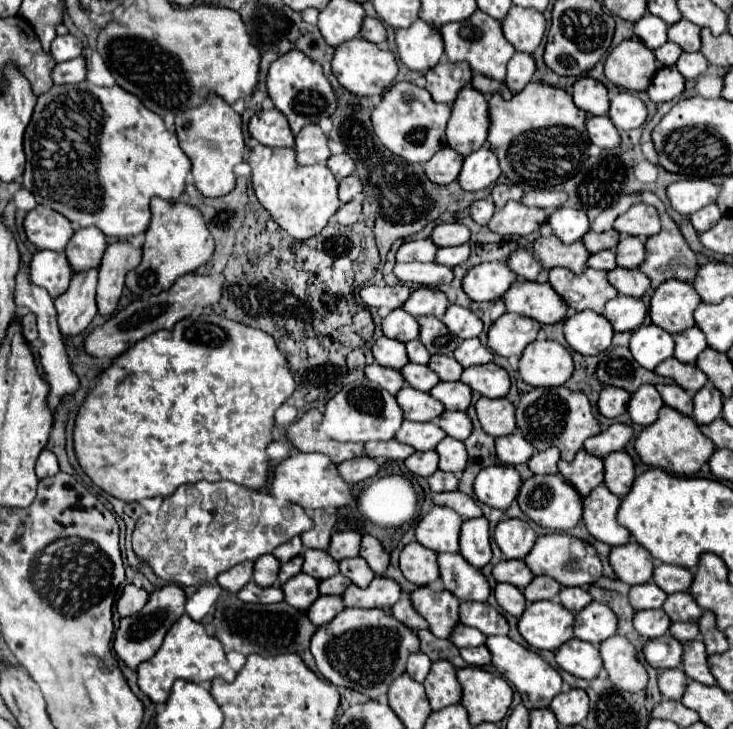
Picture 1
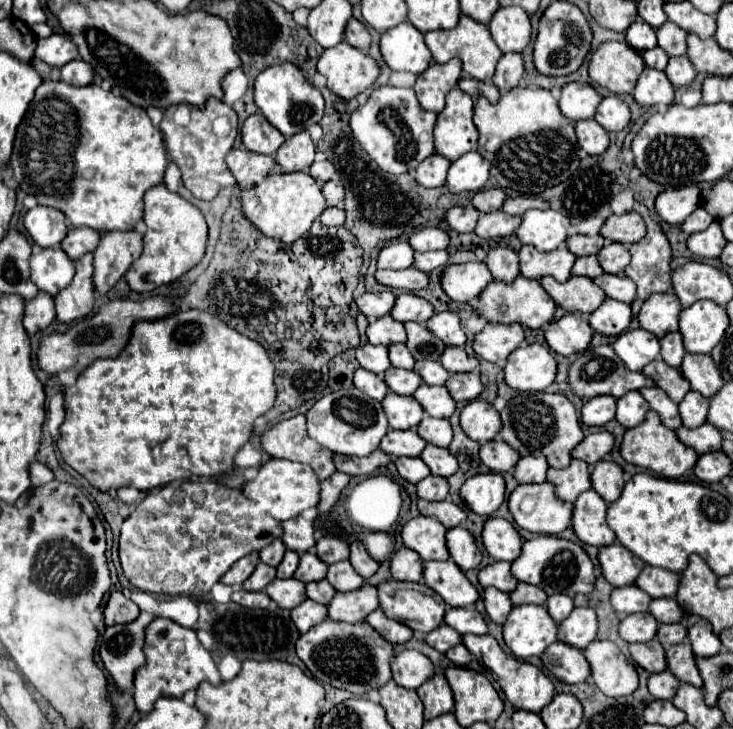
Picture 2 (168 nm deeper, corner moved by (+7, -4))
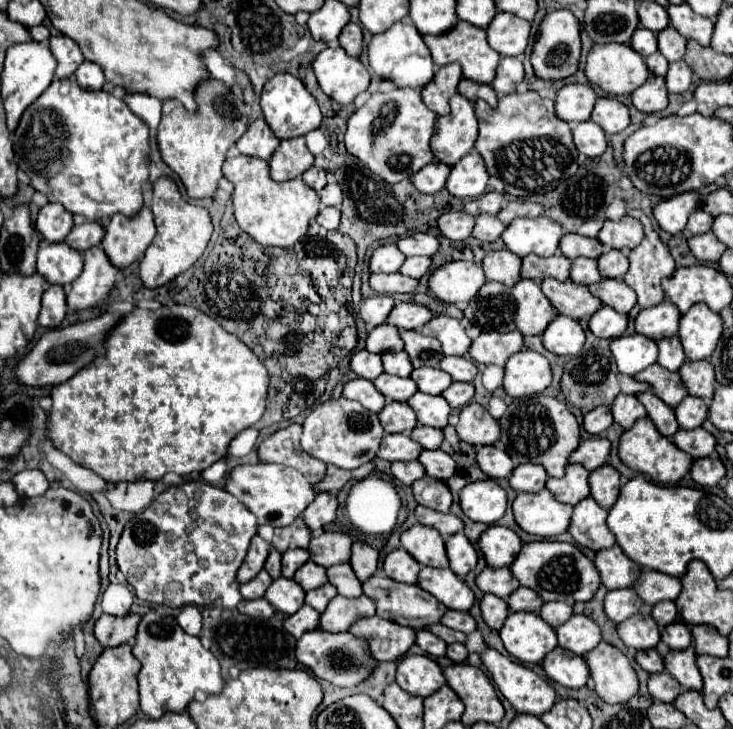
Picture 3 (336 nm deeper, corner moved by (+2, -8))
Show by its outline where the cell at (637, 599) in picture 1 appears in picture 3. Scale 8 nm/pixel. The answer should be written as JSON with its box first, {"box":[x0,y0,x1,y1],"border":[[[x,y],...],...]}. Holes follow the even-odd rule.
{"box":[603,589,643,623],"border":[[[613,589],[613,591],[607,591],[603,599],[603,607],[611,621],[621,623],[631,615],[635,615],[643,607],[643,601],[637,597],[633,589]]]}

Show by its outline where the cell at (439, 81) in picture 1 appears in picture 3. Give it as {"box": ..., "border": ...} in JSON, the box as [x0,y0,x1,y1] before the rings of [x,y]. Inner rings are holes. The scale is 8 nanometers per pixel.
{"box":[421,63,463,115],"border":[[[457,63],[441,67],[435,73],[435,77],[421,89],[423,103],[437,115],[447,115],[449,99],[457,93],[457,85],[459,85],[461,77],[463,77],[463,73]]]}

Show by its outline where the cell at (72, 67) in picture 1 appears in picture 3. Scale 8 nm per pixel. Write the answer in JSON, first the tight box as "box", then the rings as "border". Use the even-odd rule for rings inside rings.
{"box":[75,61,105,89],"border":[[[83,61],[83,65],[75,71],[75,81],[83,89],[101,89],[105,83],[103,69],[99,69],[99,65],[95,65],[91,61]]]}

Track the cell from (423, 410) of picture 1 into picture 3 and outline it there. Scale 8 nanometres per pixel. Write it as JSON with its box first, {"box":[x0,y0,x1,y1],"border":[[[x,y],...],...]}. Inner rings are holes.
{"box":[379,401,417,433],"border":[[[399,401],[387,403],[379,413],[379,421],[385,433],[411,433],[413,427],[417,425],[415,411],[407,403]]]}

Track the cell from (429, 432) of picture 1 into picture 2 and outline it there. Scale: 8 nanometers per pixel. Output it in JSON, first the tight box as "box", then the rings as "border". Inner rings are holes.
{"box":[380,429,426,457],"border":[[[390,429],[384,435],[382,443],[380,443],[380,449],[384,453],[394,455],[394,457],[402,457],[402,455],[418,457],[424,447],[426,447],[426,441],[418,435],[416,429],[410,429],[410,431],[394,431],[394,429]]]}

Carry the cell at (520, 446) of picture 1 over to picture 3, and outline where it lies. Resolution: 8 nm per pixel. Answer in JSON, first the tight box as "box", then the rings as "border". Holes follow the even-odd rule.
{"box":[477,445,513,479],"border":[[[495,445],[477,449],[477,465],[491,479],[509,477],[513,473],[511,457],[507,457],[507,453],[503,453],[503,449],[499,449]]]}

